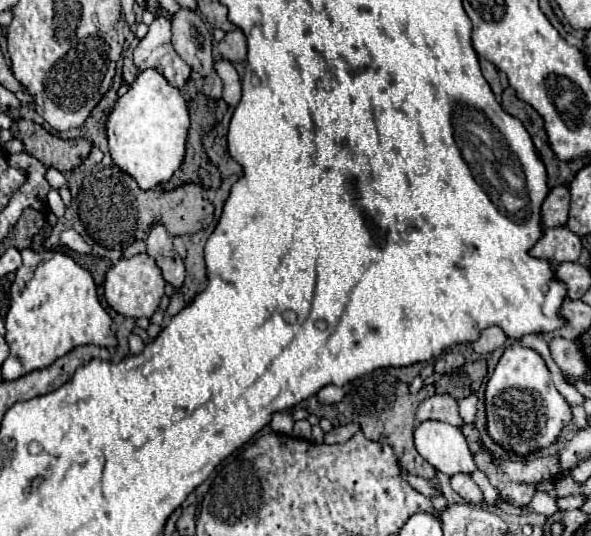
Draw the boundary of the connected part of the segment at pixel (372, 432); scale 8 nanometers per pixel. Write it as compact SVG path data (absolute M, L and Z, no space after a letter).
M377 370L377 372L371 372L363 378L357 378L345 398L339 402L339 404L333 404L333 406L323 406L317 402L315 396L307 398L303 402L303 406L319 416L319 418L327 418L331 420L333 426L341 426L341 424L359 424L361 430L365 432L365 436L369 440L375 440L375 442L387 442L395 452L397 452L397 458L399 458L399 464L413 476L421 476L421 478L427 478L427 480L433 480L437 476L435 468L431 464L427 464L419 452L415 450L415 444L413 444L413 422L415 422L415 410L419 406L421 400L427 398L427 388L423 388L421 392L417 394L411 394L407 384L399 382L399 380L391 380L391 374L385 372L385 370Z

